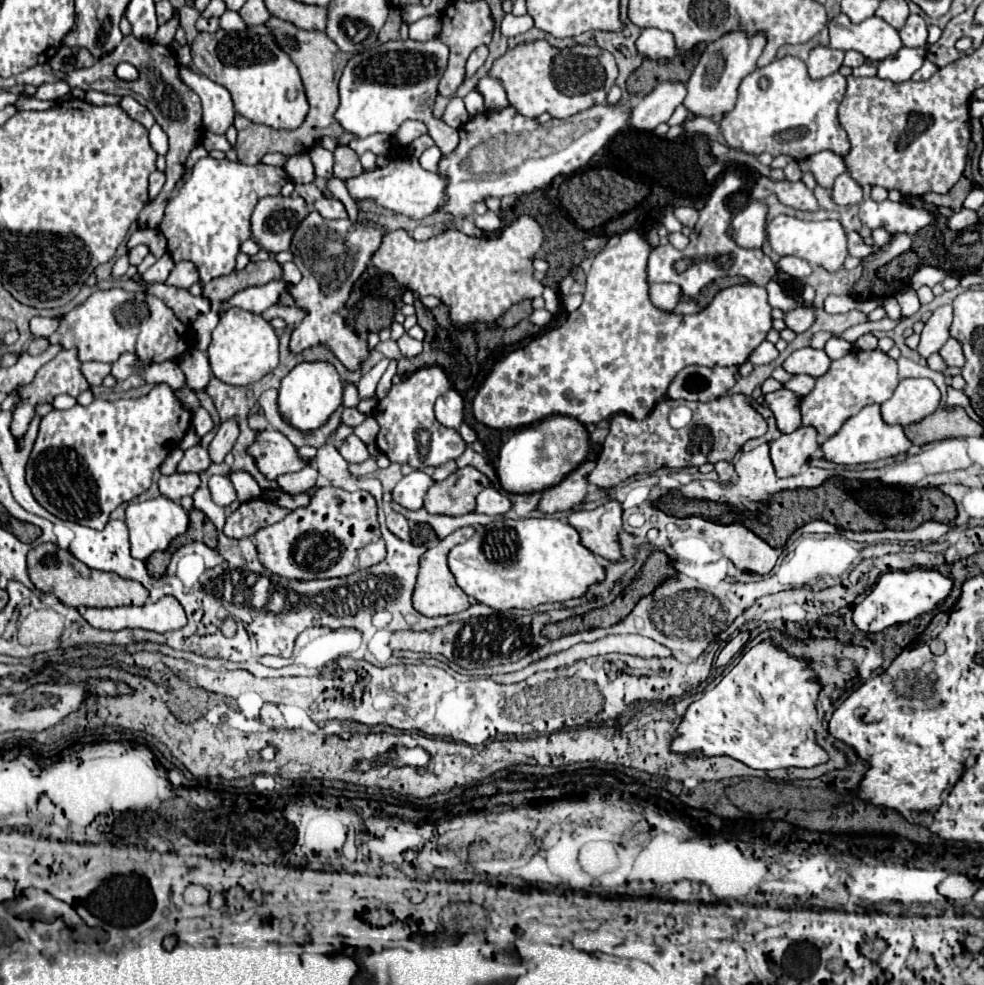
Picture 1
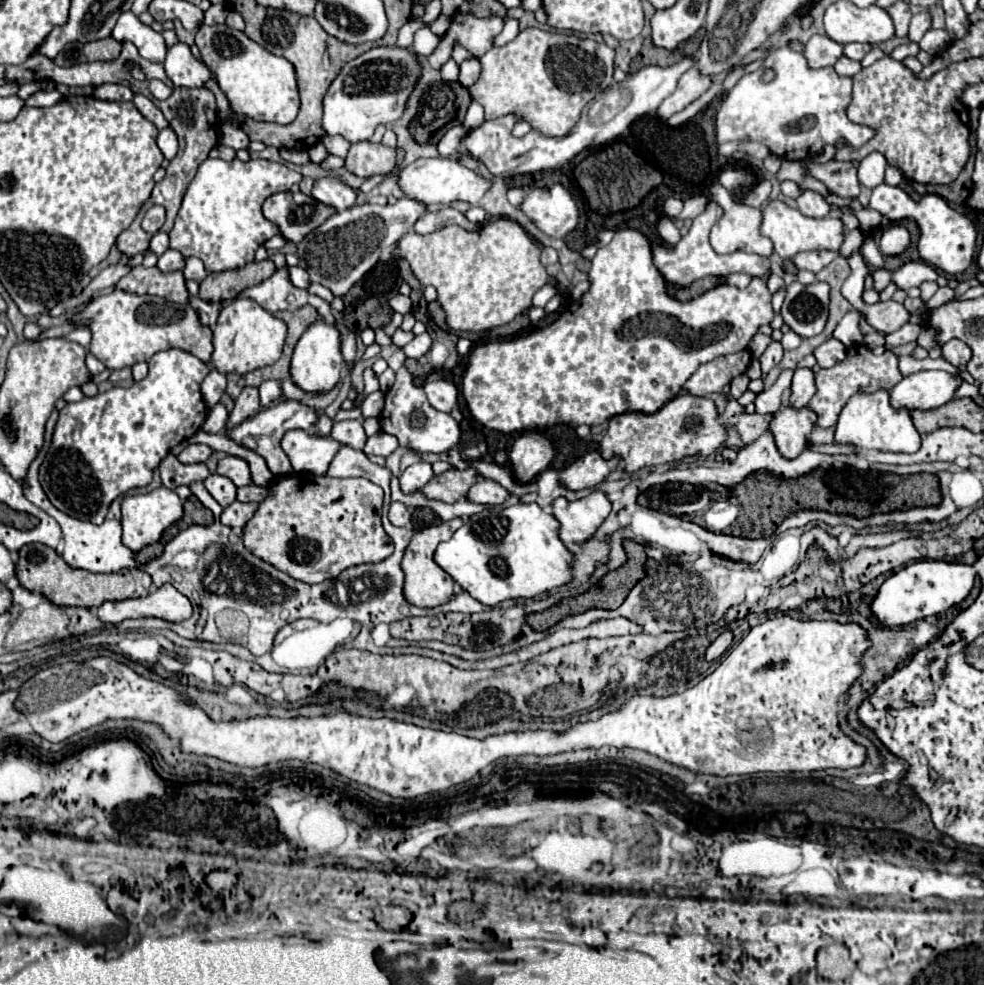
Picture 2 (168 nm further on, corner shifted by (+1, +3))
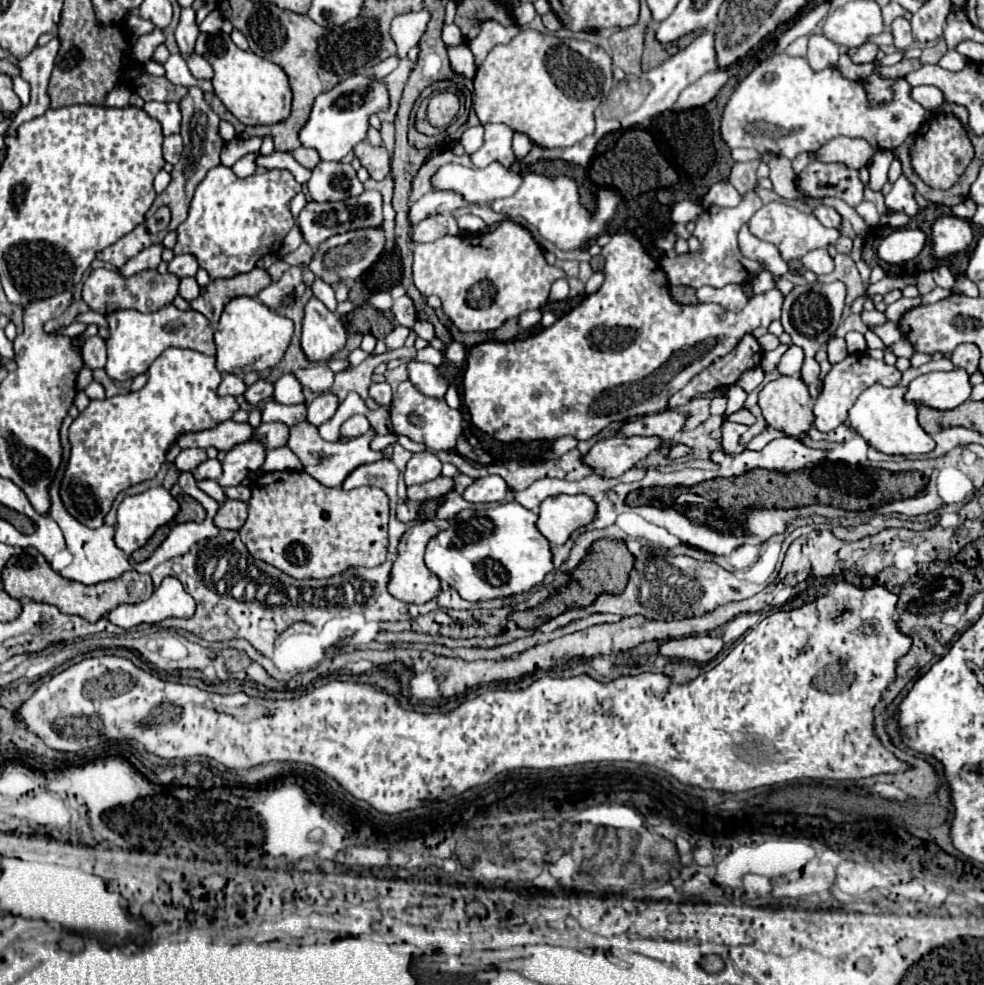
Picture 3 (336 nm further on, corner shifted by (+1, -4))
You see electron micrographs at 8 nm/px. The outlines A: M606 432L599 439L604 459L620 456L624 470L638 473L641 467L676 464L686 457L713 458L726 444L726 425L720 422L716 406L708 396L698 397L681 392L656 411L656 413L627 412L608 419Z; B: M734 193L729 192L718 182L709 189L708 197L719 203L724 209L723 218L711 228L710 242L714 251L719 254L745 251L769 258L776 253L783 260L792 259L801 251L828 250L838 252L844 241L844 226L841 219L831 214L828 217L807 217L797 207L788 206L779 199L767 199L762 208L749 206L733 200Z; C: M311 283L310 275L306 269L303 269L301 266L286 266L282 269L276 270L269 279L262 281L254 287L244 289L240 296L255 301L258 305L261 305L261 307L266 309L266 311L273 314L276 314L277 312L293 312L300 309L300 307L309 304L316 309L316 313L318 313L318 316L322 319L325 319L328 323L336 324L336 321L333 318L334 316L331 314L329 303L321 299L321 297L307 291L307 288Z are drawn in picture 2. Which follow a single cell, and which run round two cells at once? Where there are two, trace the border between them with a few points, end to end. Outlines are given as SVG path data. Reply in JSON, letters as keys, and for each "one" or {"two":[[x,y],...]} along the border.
{"A":"one","B":{"two":[[761,208],[759,229],[772,242],[774,252]]},"C":{"two":[[288,267],[288,276],[291,281],[296,286],[306,289]]}}

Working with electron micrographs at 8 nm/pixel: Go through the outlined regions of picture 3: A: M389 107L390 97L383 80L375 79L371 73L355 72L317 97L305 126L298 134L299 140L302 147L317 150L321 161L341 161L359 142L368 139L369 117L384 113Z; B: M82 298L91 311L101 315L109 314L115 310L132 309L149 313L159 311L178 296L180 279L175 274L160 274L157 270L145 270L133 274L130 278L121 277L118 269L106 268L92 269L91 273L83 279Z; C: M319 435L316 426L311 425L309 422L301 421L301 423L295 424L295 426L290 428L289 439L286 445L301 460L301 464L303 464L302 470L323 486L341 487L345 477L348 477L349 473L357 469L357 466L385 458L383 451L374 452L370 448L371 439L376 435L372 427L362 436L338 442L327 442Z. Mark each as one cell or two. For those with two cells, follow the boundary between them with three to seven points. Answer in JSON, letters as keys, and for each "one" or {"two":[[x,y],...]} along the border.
{"A":"one","B":"one","C":"one"}

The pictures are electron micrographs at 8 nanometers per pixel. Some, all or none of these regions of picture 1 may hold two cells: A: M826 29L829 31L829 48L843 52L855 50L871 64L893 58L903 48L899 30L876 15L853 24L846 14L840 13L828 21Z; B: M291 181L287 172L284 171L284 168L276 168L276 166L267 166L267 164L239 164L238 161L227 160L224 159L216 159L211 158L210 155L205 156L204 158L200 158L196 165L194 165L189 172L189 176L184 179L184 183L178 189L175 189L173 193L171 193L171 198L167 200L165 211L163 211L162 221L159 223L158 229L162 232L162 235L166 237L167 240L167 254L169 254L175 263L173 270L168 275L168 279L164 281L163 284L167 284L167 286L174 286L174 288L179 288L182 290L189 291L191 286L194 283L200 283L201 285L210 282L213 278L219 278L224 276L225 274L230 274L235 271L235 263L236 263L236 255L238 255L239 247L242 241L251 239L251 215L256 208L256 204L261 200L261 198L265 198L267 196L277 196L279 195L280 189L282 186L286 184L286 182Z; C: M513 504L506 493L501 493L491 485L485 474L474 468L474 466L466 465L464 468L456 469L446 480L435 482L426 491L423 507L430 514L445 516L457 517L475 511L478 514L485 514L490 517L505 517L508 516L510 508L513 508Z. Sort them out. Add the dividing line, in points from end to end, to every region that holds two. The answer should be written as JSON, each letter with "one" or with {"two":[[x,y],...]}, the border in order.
{"A":"one","B":{"two":[[175,263],[188,260],[196,270],[199,282]]},"C":{"two":[[490,485],[488,484],[475,497],[475,510]]}}

